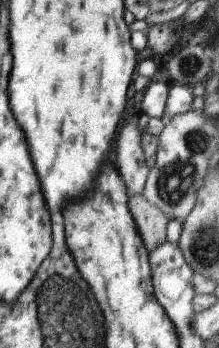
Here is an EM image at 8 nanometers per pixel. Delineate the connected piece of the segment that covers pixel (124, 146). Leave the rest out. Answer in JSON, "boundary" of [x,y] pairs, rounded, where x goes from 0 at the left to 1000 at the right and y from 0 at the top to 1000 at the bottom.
{"boundary":[[[594,330],[566,359],[557,359],[557,376],[539,382],[539,399],[530,399],[530,480],[539,480],[539,497],[566,526],[575,526],[575,543],[584,563],[653,557],[680,483],[658,463],[658,445],[648,445],[648,353],[658,333]]]}

